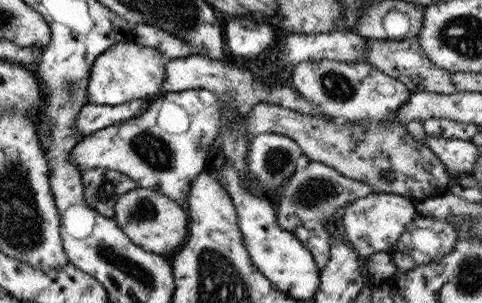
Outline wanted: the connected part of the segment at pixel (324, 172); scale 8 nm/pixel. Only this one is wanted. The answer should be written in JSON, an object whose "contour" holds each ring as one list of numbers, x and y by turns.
{"contour":[[308,160,308,164,291,174,283,186,281,201,274,205,277,225,295,236,309,250,317,269,323,269,328,260,331,236,327,226,333,220,333,211,371,193,369,184,349,179,318,161]]}

